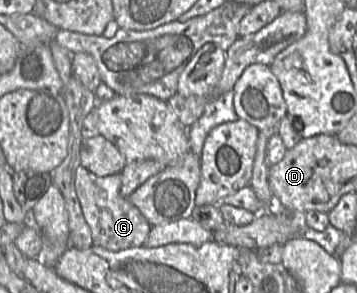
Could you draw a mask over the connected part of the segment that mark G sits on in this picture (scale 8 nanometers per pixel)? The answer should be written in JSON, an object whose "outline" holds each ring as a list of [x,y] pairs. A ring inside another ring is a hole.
{"outline":[[[79,166],[76,170],[74,183],[84,218],[91,230],[94,245],[110,251],[144,246],[152,226],[128,198],[120,195],[120,173],[100,177]]]}

